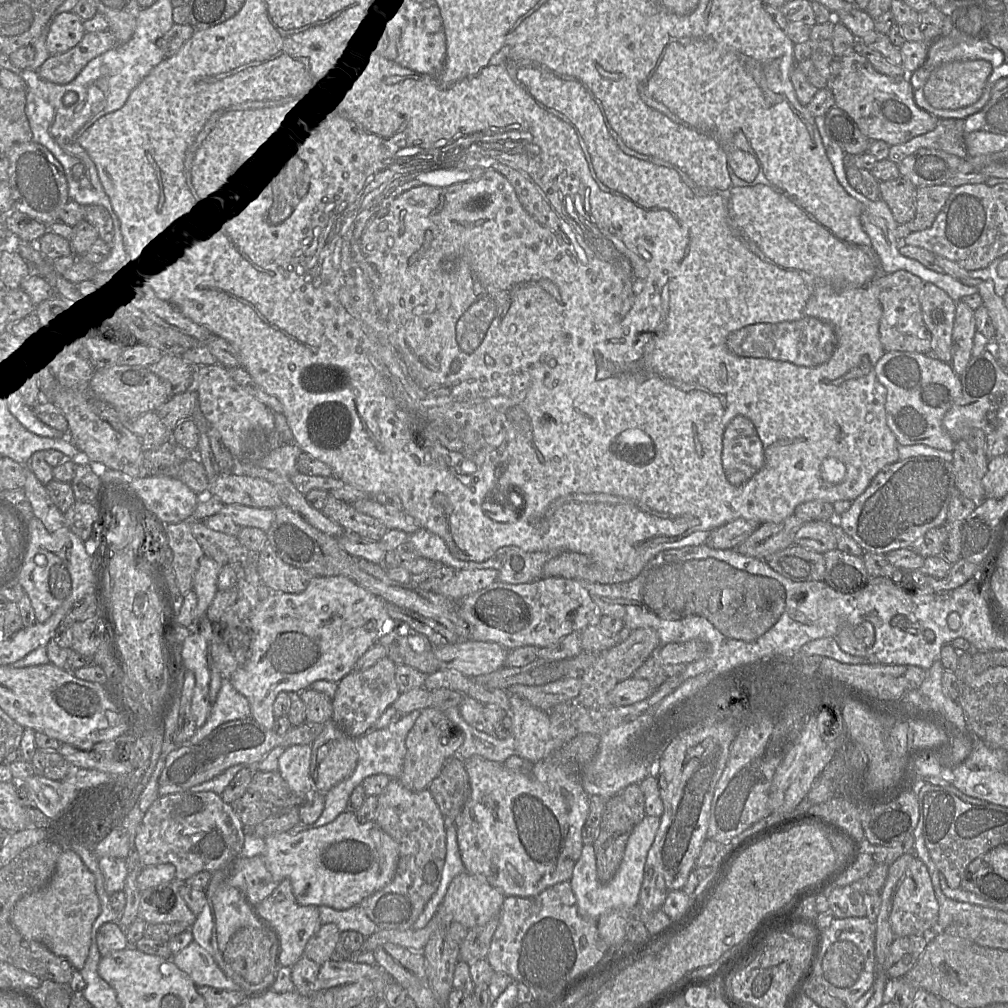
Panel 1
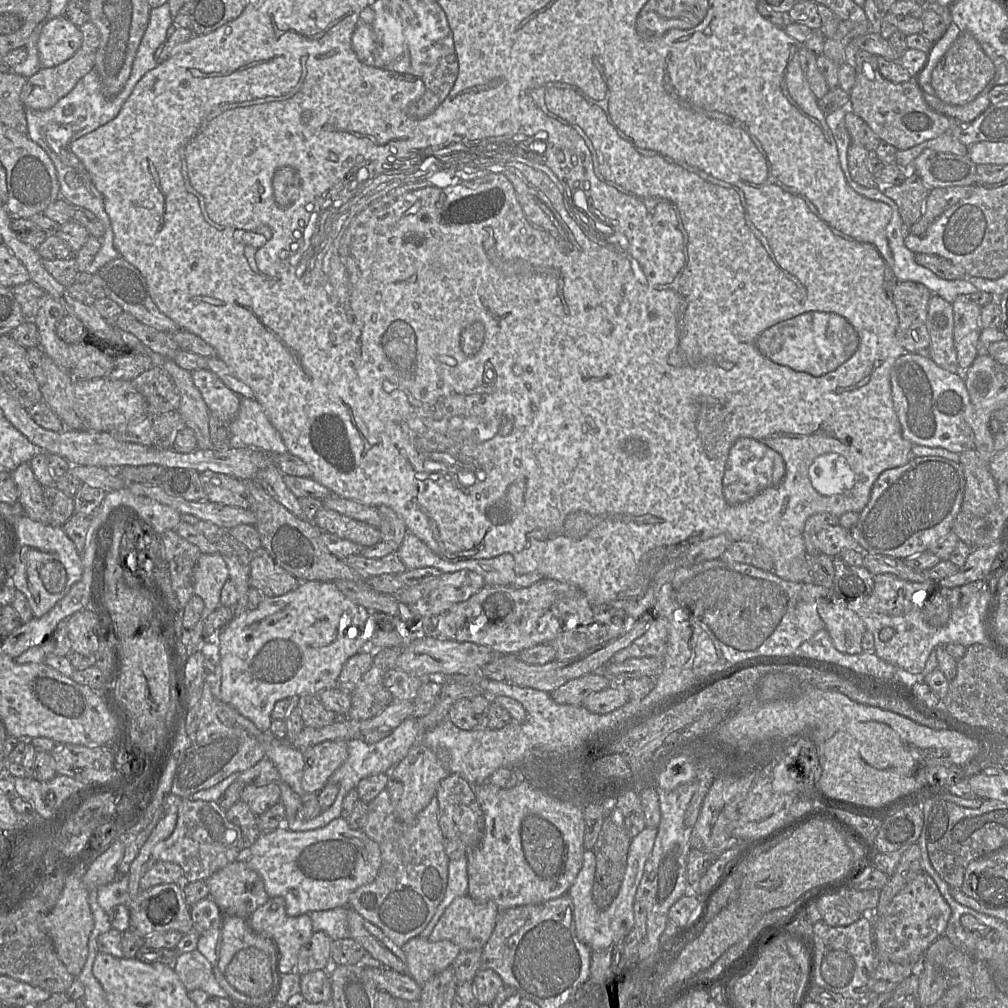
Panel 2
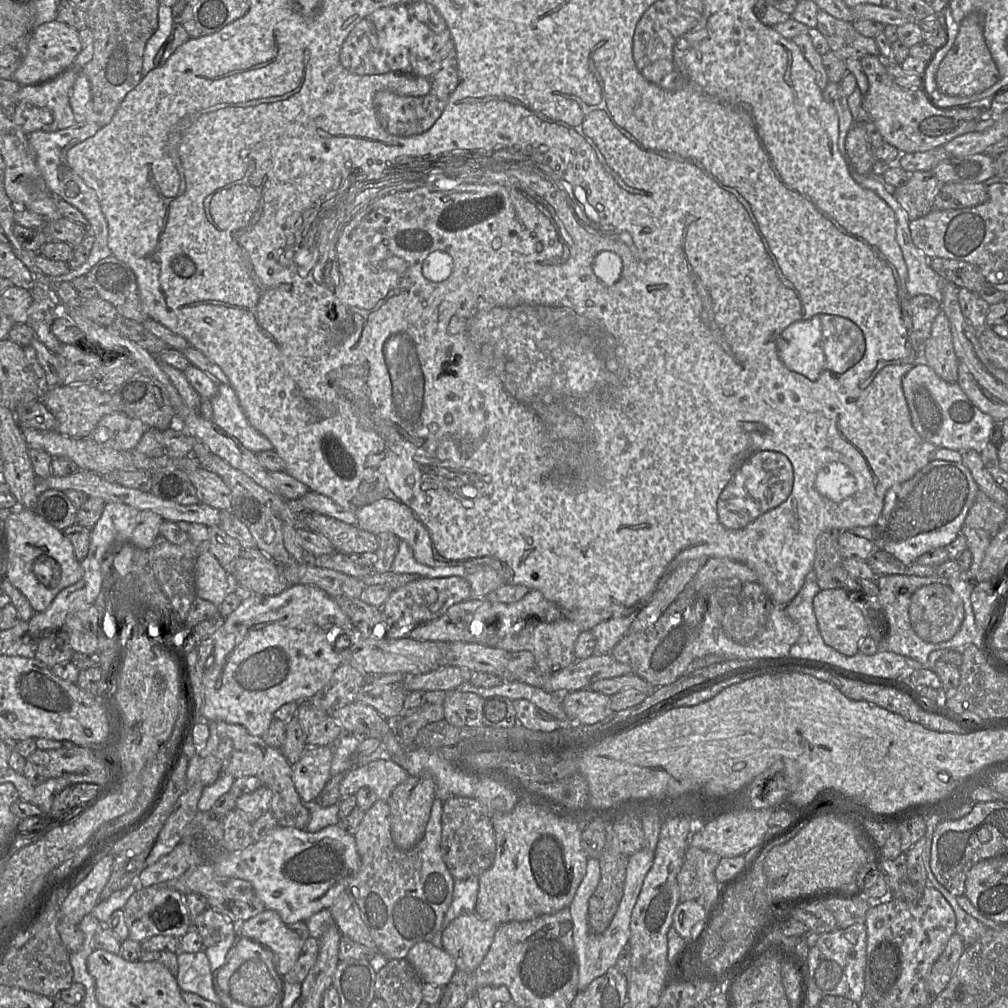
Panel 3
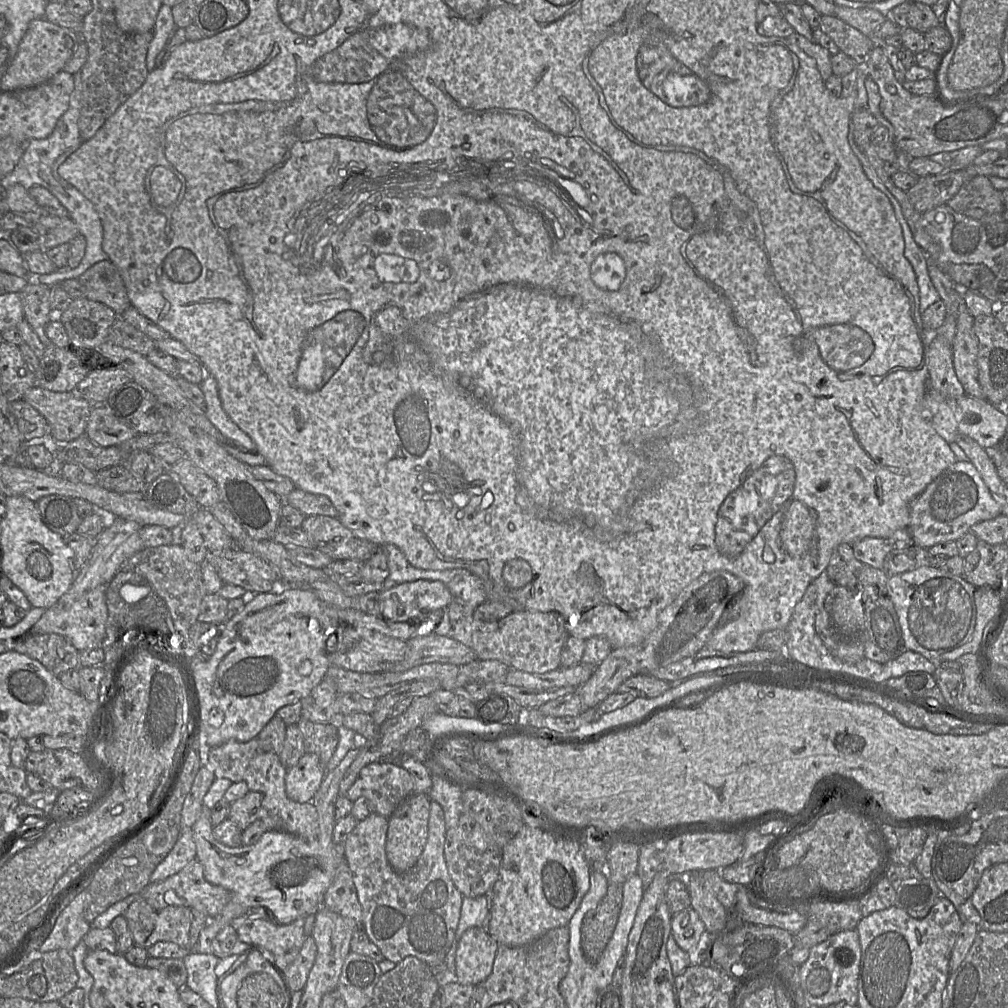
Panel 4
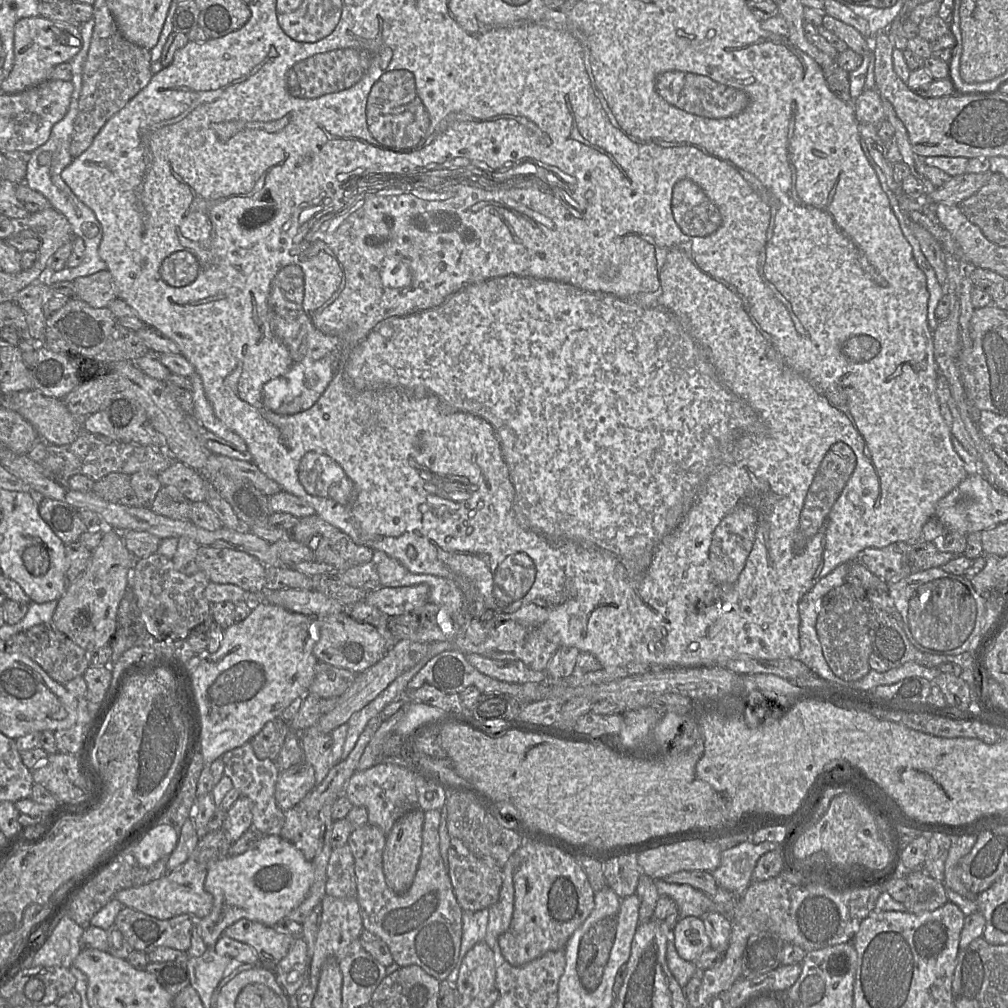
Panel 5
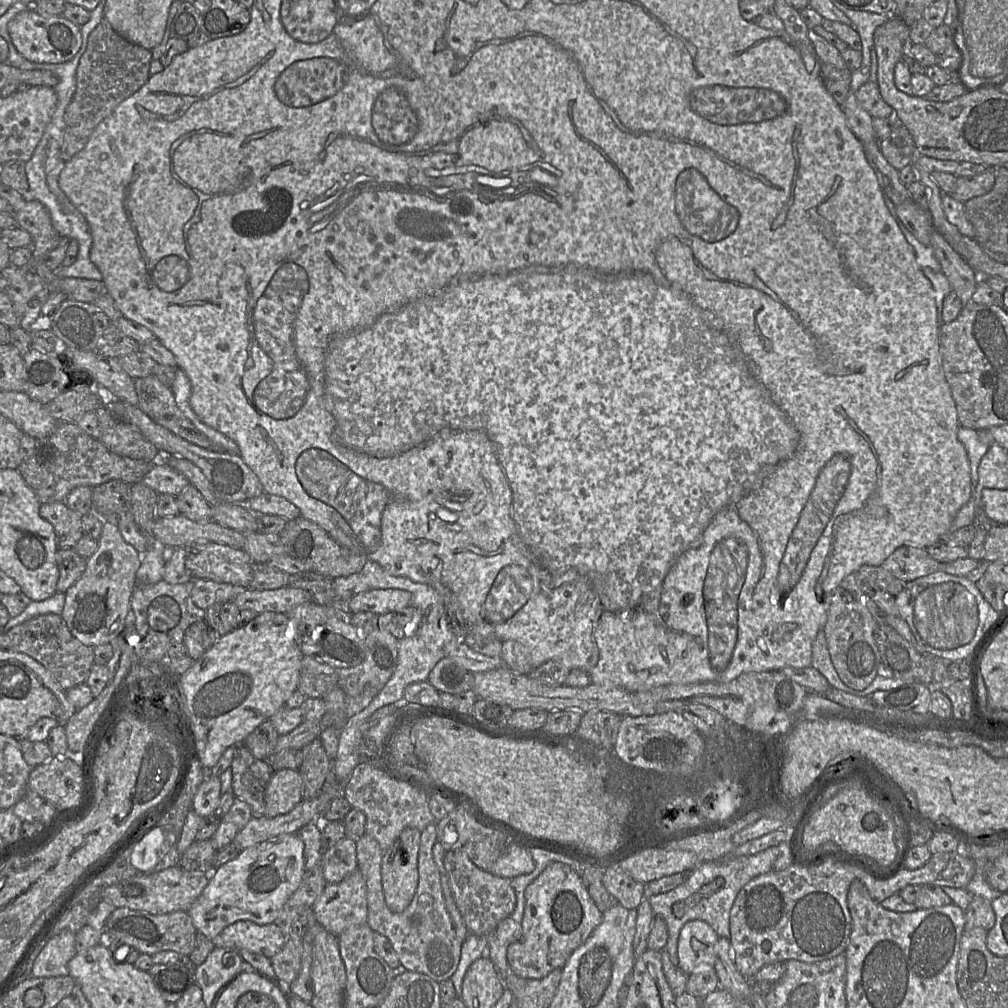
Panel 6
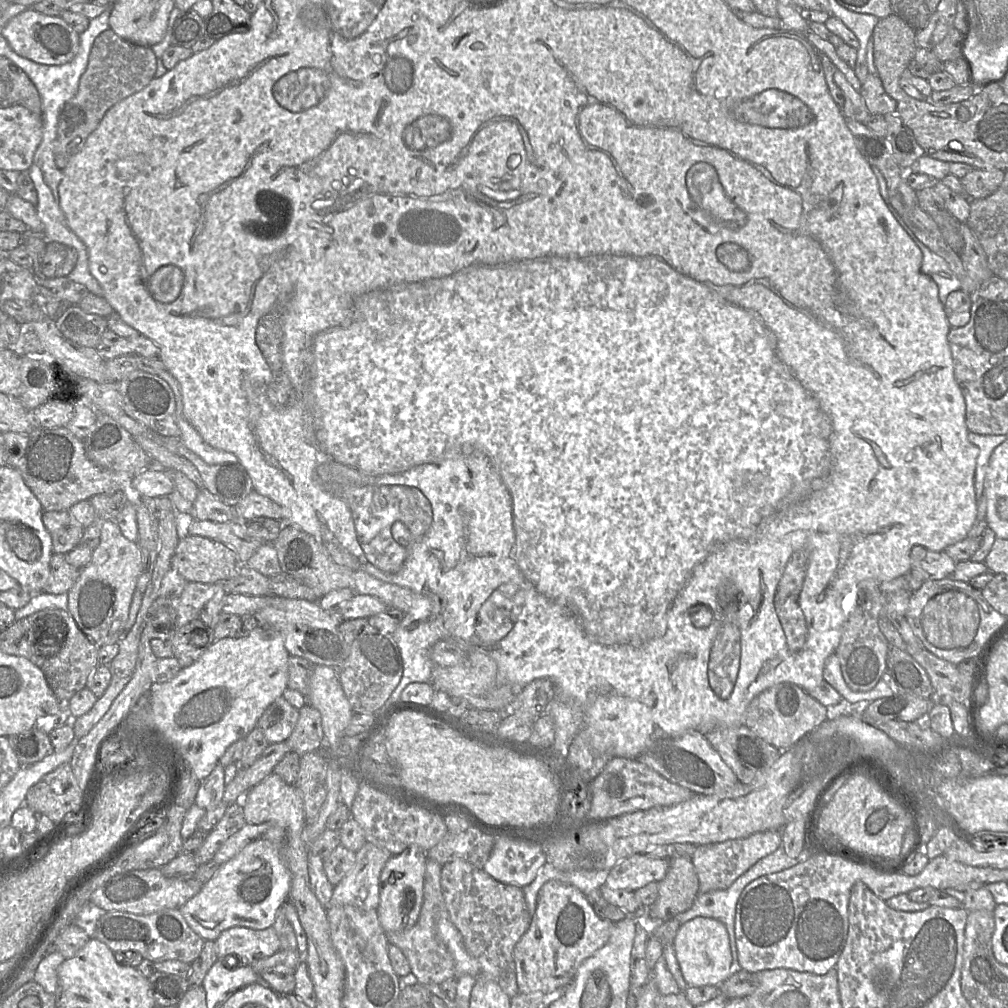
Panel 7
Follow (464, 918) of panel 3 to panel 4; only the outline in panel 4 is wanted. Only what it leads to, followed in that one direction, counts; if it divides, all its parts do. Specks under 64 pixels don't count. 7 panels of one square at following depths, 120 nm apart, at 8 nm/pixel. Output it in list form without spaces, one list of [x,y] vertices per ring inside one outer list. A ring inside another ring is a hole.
[[[485,928],[467,929],[456,948],[455,980],[474,987],[484,982],[492,972],[498,945]]]

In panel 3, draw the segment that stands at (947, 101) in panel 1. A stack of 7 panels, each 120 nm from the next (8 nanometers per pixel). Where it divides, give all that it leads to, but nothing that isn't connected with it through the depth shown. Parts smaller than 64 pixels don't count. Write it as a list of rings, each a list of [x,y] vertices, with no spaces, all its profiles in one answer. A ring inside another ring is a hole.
[[[983,9],[973,10],[960,22],[955,42],[936,73],[937,84],[946,97],[982,95],[999,80],[998,68],[984,38],[984,25]]]

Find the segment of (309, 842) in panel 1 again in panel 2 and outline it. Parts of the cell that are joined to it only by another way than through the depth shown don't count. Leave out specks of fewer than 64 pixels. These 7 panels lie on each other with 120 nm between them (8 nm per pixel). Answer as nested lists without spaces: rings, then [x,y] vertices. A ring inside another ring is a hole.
[[[341,817],[334,819],[324,828],[303,832],[294,832],[282,825],[262,834],[242,858],[249,868],[261,876],[270,898],[284,898],[286,913],[291,917],[348,906],[350,895],[359,887],[372,882],[381,866],[379,845],[363,830],[351,829],[347,820]]]

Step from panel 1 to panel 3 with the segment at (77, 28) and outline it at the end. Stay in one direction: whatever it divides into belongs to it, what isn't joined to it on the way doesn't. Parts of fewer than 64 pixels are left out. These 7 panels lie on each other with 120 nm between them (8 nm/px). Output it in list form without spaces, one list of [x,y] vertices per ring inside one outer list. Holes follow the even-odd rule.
[[[58,19],[43,23],[34,30],[29,41],[27,56],[12,79],[21,86],[42,84],[53,80],[73,66],[80,51],[81,41],[78,30]]]

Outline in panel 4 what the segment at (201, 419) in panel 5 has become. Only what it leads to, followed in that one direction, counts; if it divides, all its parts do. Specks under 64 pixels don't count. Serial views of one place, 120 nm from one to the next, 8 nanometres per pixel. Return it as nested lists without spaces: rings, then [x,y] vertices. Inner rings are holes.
[[[206,375],[198,386],[203,392],[206,402],[205,416],[215,426],[222,437],[240,448],[249,451],[256,450],[254,441],[224,411],[215,378],[211,375]]]

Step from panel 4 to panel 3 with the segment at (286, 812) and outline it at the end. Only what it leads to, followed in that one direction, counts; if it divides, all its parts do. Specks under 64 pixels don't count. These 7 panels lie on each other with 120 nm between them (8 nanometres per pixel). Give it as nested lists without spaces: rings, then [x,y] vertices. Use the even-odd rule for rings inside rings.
[[[206,721],[209,726],[209,737],[203,747],[197,748],[197,753],[211,754],[222,762],[222,773],[229,774],[235,779],[243,776],[256,776],[262,786],[271,789],[273,796],[270,811],[278,825],[304,829],[310,821],[310,812],[303,805],[297,793],[293,778],[292,766],[280,749],[270,747],[262,736],[252,736],[240,724],[230,724],[224,721]]]

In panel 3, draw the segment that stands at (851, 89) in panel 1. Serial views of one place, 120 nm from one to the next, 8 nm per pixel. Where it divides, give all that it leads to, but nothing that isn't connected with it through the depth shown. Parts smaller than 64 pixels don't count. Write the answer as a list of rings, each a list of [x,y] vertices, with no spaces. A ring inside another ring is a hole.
[[[867,55],[861,59],[861,64],[869,83],[868,91],[862,97],[863,114],[874,123],[884,142],[903,153],[924,152],[943,146],[957,136],[976,131],[975,128],[982,119],[1005,109],[941,109],[934,106],[923,90],[904,89],[896,84],[888,74],[886,61],[881,56]]]

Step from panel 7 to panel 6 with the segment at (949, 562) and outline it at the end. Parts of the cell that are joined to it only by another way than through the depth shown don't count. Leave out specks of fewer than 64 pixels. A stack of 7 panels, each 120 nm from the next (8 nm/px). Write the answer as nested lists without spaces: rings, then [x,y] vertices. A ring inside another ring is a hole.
[[[914,546],[898,547],[881,567],[905,582],[942,570],[945,563],[934,560],[924,548]]]

